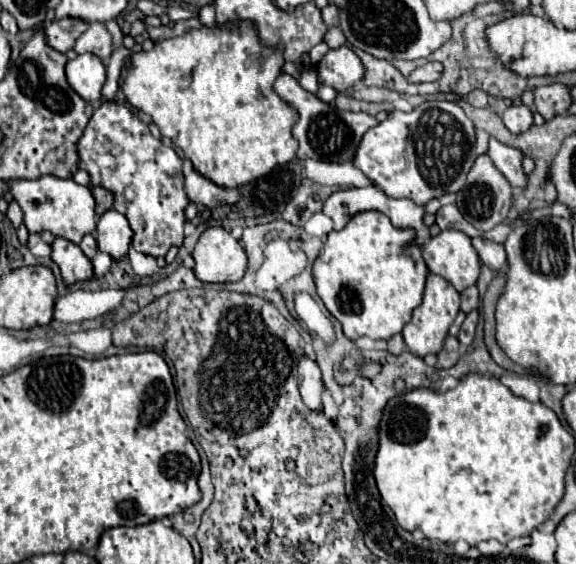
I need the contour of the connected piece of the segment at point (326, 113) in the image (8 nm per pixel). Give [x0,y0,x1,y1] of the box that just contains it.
[273,74,377,162]

